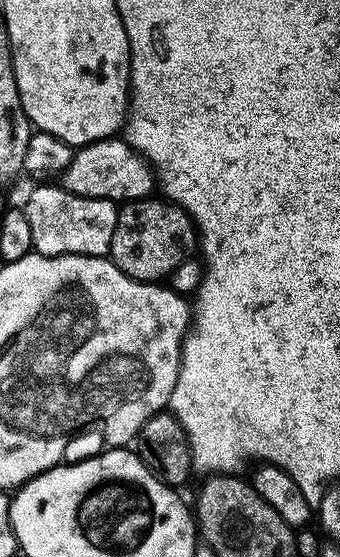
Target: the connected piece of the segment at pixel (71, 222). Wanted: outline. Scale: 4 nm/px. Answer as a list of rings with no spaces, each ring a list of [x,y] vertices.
[[[44,182],[41,188],[36,188],[28,196],[28,201],[22,204],[26,219],[30,222],[32,234],[32,246],[35,251],[44,256],[108,256],[110,242],[114,238],[114,226],[116,225],[117,201],[103,200],[102,198],[82,198],[73,192],[67,192],[62,186],[52,182]]]

